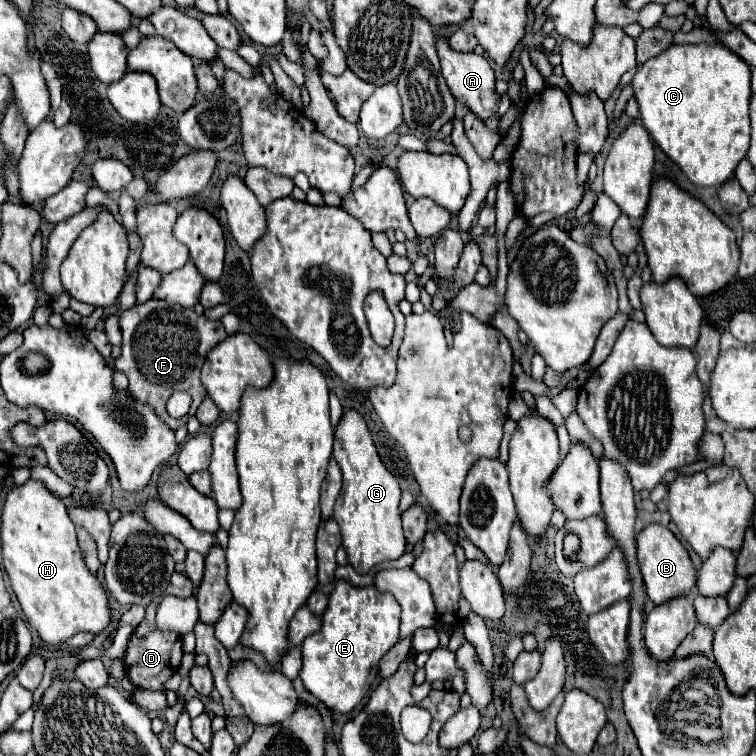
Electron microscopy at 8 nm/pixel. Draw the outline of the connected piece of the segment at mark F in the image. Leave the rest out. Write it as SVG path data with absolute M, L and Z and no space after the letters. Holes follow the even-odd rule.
M147 300L145 304L135 304L131 310L121 314L121 330L123 348L119 360L115 360L115 368L129 378L127 392L131 392L133 400L139 400L139 404L147 402L147 406L151 406L171 430L185 426L187 420L195 416L201 400L207 396L201 386L199 372L205 354L227 338L223 324L197 316L193 308L171 306L163 300ZM177 390L191 394L191 408L183 418L171 418L165 408L169 396Z

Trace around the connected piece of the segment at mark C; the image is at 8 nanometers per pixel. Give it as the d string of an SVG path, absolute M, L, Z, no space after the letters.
M671 46L657 58L647 60L633 76L635 98L639 102L639 116L661 150L681 166L687 178L697 186L721 186L735 174L737 164L747 156L751 122L751 72L749 66L735 56L727 46Z

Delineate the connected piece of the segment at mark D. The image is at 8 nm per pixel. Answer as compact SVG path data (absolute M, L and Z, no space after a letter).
M151 602L147 606L145 620L135 628L127 642L127 650L123 656L125 664L125 674L129 680L135 684L139 690L153 690L153 692L163 692L165 682L177 672L181 658L183 658L183 648L181 648L181 636L175 632L159 632L155 628L155 610L157 602Z

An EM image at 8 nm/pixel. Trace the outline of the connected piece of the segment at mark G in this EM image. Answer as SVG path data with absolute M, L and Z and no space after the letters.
M345 410L335 426L333 458L343 472L343 488L335 502L333 518L339 524L343 546L357 574L367 574L373 566L395 560L405 552L405 538L399 514L399 482L381 462L367 422L357 410Z

